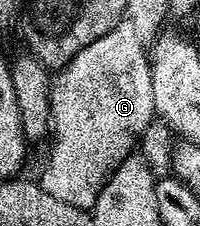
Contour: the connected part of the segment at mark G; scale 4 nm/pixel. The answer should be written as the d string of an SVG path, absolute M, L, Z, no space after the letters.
M124 18L119 21L117 26L113 26L113 30L109 30L109 34L97 38L97 42L89 42L89 46L82 48L65 67L58 69L58 71L54 73L51 82L51 122L55 141L51 144L51 153L47 156L47 165L44 166L43 173L37 176L37 183L40 184L46 192L53 194L53 198L61 198L61 202L69 202L69 206L77 206L78 208L86 208L88 210L94 209L97 198L99 197L100 188L107 183L115 167L117 167L126 156L132 155L139 137L142 136L147 125L152 123L155 115L156 110L155 103L153 102L153 82L151 81L151 61L149 59L149 52L141 42L141 38L137 38L137 30L133 26L133 22L129 22Z

